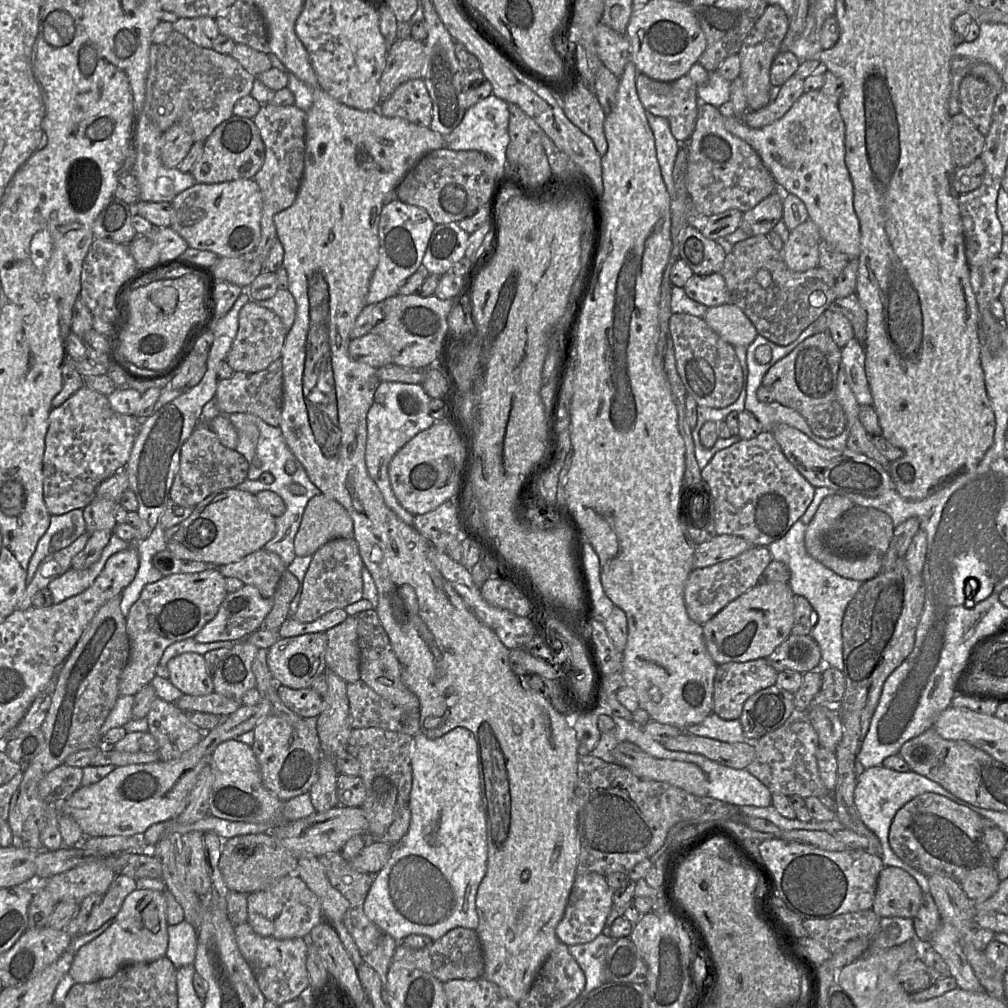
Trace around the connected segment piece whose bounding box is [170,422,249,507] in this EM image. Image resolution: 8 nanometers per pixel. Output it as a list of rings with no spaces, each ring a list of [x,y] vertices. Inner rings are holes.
[[[209,422],[199,423],[182,445],[170,499],[182,507],[195,507],[219,490],[236,488],[247,478],[248,468],[249,464],[242,454],[221,444]]]

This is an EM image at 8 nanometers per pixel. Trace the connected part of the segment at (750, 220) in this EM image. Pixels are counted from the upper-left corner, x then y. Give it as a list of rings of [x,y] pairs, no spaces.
[[[779,189],[744,212],[740,228],[750,236],[767,235],[783,217],[783,192]]]

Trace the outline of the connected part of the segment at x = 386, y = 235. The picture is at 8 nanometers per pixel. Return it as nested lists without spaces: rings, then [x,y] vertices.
[[[397,198],[383,206],[378,224],[379,260],[370,281],[366,305],[379,303],[396,295],[404,281],[418,270],[435,225],[426,210]]]

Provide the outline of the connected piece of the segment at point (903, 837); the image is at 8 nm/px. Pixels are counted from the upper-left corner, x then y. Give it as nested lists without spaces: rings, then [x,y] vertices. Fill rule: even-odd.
[[[925,792],[904,804],[895,814],[889,829],[889,844],[905,863],[929,876],[945,874],[958,882],[975,871],[995,869],[997,858],[991,856],[983,840],[983,817],[945,796]]]

